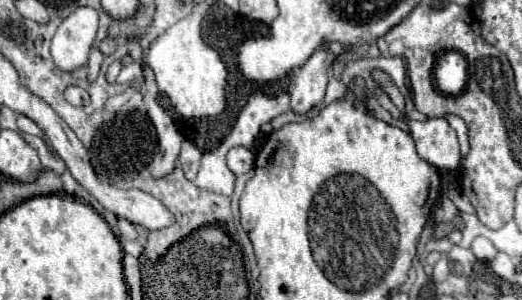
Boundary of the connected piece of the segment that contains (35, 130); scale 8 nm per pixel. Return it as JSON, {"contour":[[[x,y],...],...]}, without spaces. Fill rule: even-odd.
{"contour":[[[19,116],[19,118],[17,118],[17,126],[19,126],[19,130],[25,132],[25,134],[35,134],[35,136],[41,136],[41,134],[43,134],[41,128],[39,128],[33,120],[29,120],[27,116]]]}

